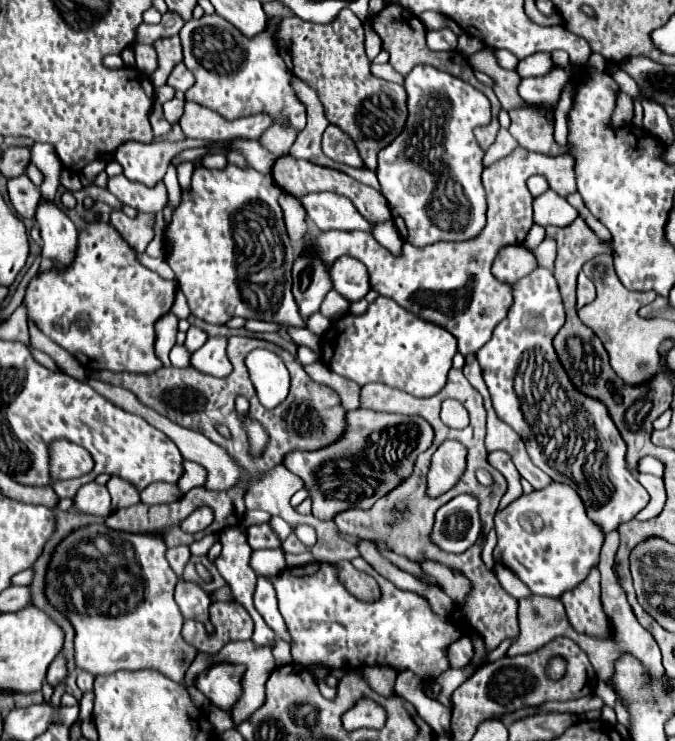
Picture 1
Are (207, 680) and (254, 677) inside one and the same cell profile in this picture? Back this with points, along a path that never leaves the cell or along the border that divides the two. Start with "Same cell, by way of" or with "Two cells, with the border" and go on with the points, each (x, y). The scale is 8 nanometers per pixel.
Two cells, with the border (194, 686), (195, 678), (202, 671), (210, 668), (212, 663), (232, 663), (233, 665), (244, 666), (244, 678), (241, 680), (243, 693), (231, 712)

